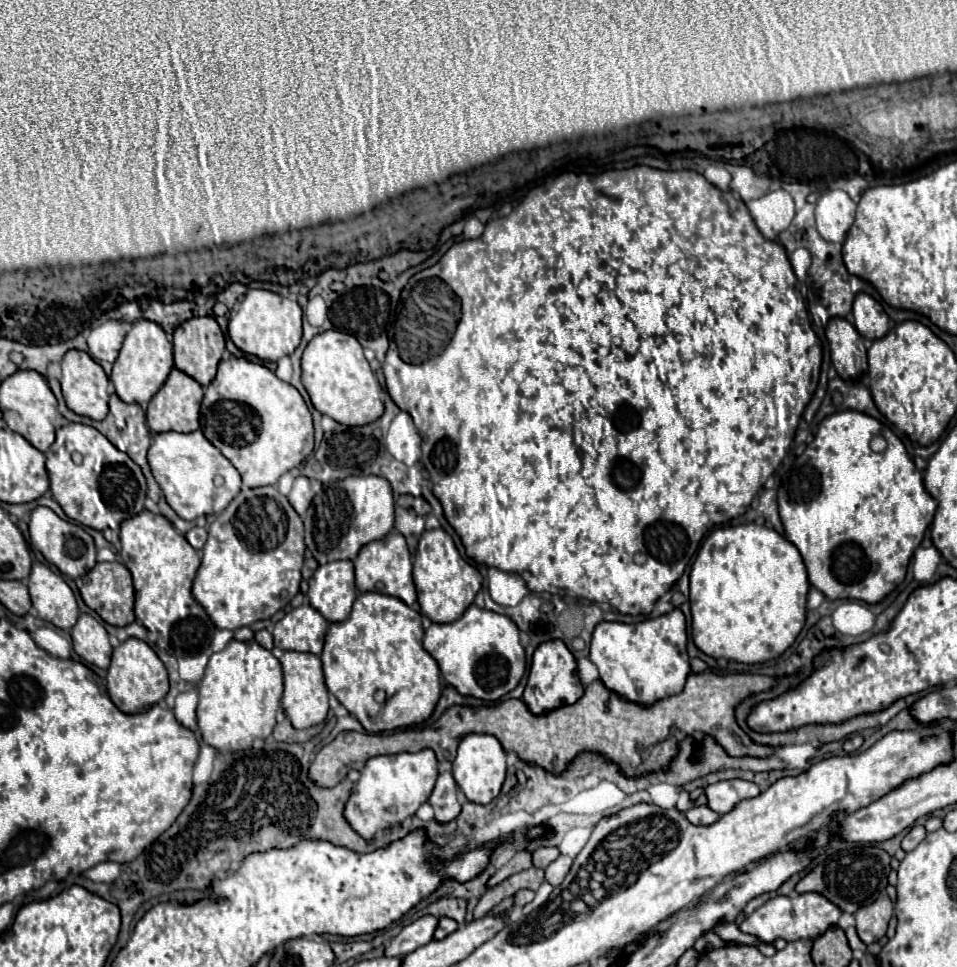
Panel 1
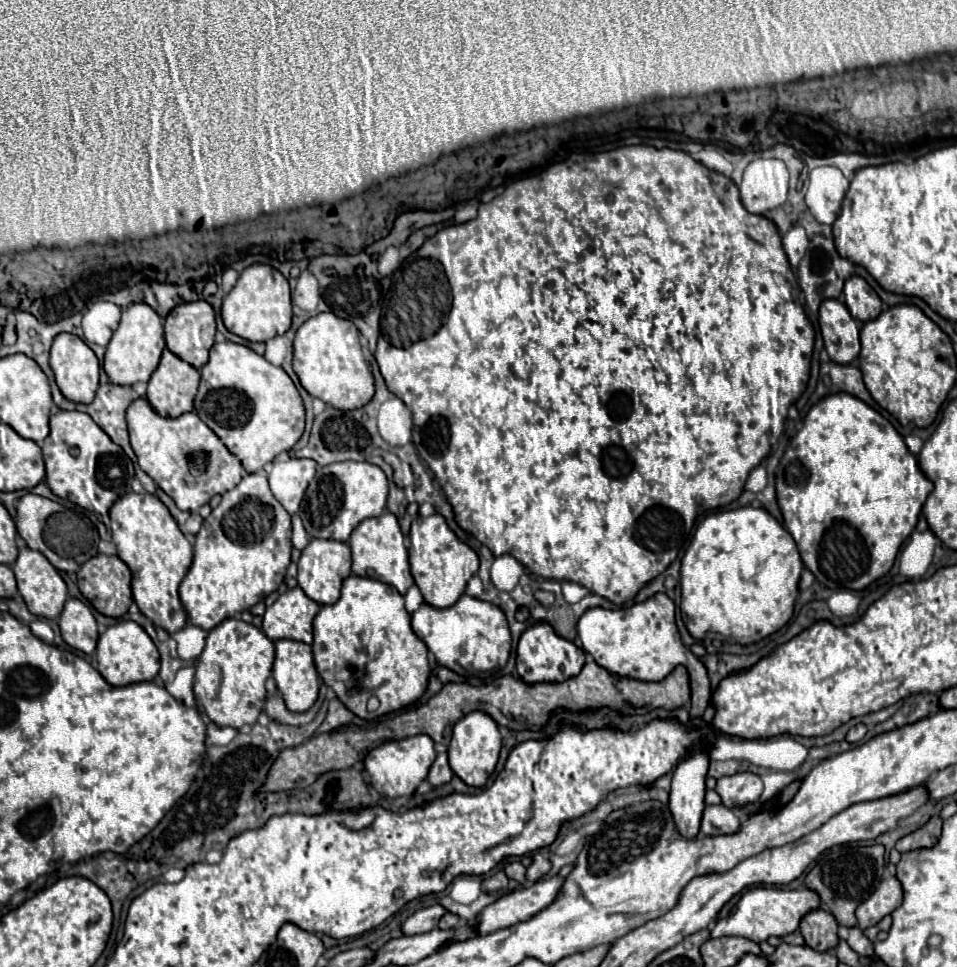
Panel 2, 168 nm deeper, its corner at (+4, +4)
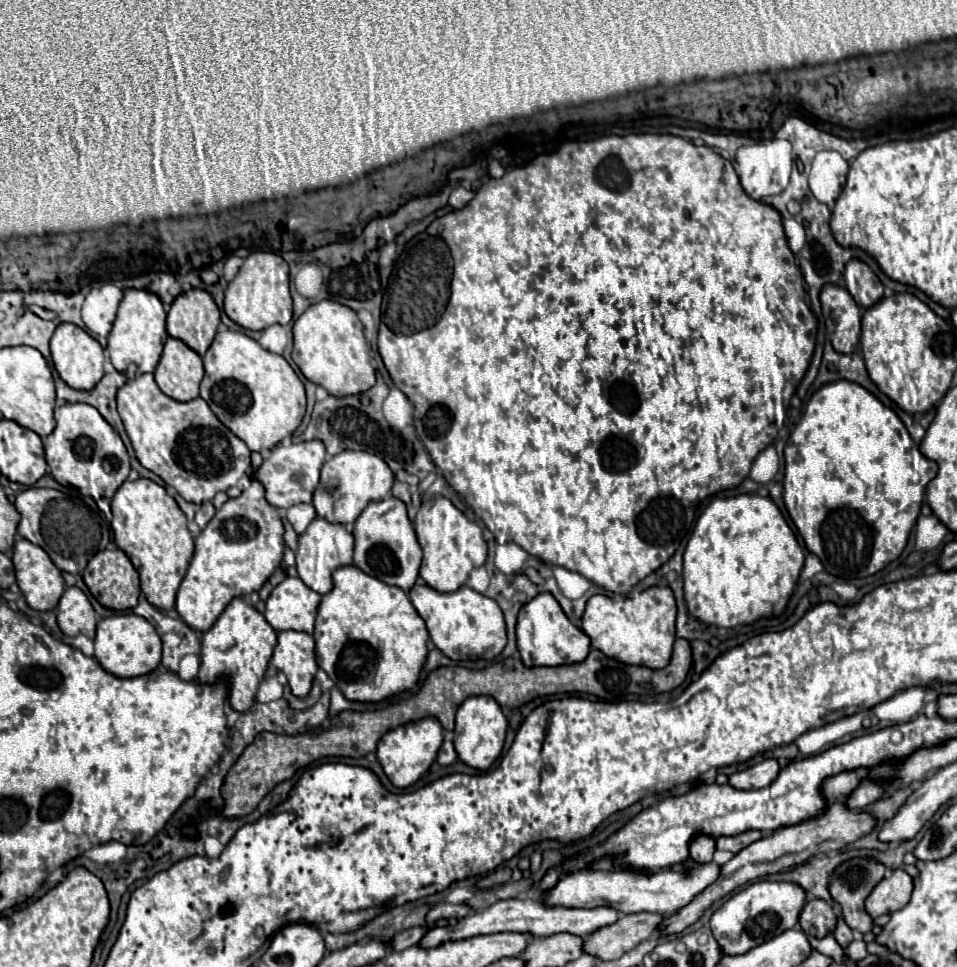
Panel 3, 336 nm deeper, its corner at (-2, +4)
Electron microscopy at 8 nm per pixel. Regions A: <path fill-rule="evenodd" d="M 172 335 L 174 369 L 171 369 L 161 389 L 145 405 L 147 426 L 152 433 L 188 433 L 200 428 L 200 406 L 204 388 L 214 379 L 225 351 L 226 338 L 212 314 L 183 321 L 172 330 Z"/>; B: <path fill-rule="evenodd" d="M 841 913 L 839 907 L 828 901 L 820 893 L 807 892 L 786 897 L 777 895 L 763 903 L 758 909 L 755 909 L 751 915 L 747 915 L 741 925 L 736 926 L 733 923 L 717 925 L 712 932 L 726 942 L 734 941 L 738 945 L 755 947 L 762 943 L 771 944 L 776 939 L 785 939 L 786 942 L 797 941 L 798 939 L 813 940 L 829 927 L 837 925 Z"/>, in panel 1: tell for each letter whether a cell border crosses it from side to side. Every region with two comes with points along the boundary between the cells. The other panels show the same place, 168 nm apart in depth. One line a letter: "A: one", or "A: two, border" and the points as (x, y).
A: two, border (174, 368), (176, 367), (186, 372), (203, 388)
B: two, border (737, 927), (743, 932), (753, 934), (762, 942)

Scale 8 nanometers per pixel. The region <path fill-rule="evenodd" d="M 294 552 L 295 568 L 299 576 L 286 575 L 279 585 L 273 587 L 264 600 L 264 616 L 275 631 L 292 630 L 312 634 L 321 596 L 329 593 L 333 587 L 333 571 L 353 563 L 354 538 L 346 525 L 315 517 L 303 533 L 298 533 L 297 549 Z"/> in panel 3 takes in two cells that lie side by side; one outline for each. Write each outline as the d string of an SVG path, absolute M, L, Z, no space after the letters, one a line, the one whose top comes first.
M315 517L303 533L298 533L295 552L295 568L301 581L319 593L325 595L333 587L332 573L339 567L352 565L354 556L354 538L351 529L342 523L330 523L322 517Z
M286 575L264 600L265 619L278 632L292 630L312 634L321 596L299 576Z

